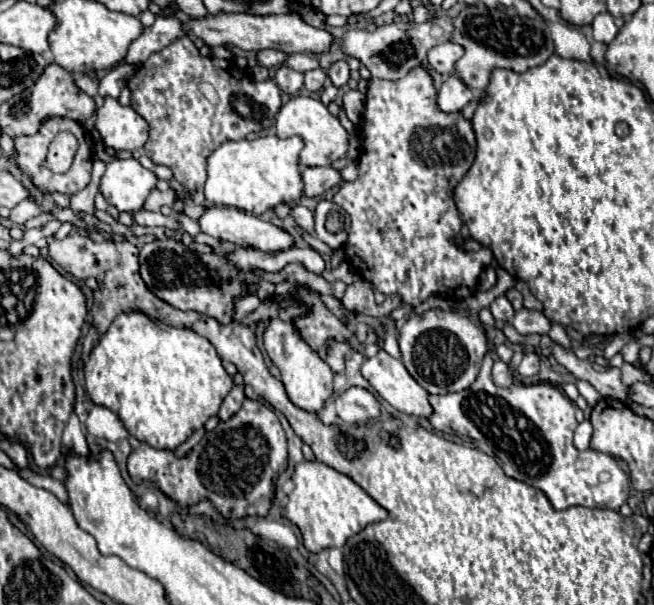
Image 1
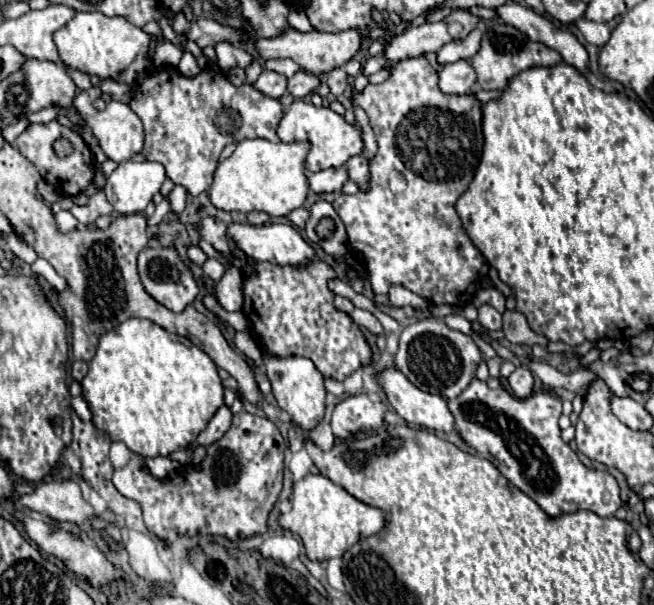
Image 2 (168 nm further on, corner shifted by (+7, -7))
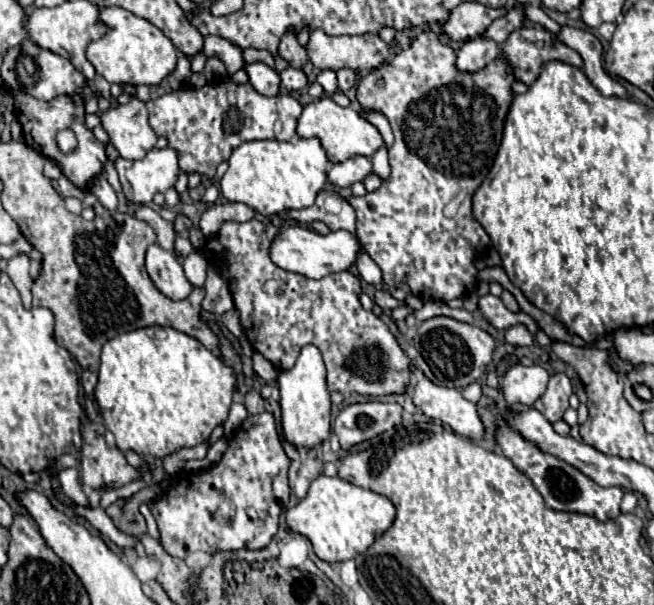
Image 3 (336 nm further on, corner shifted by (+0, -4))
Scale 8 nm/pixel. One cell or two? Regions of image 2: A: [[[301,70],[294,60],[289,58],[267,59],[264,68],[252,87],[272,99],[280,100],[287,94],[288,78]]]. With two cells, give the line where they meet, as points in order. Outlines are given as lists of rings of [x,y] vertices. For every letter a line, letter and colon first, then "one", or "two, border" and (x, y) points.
A: two, border (264, 68), (279, 72), (287, 78)

